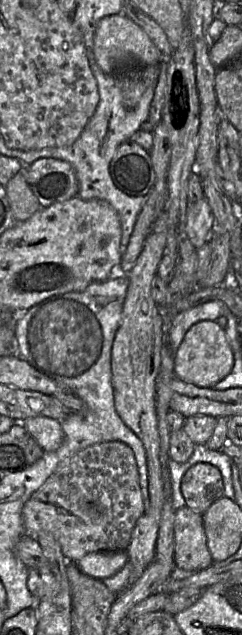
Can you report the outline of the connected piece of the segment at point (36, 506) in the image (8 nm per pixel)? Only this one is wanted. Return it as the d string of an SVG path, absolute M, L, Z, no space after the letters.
M101 442L88 446L62 461L47 481L24 504L22 516L25 531L34 538L40 533L50 533L60 544L63 555L68 561L77 562L86 554L100 551L125 550L130 542L137 520L144 514L145 504L139 484L139 474L133 450L124 442Z

